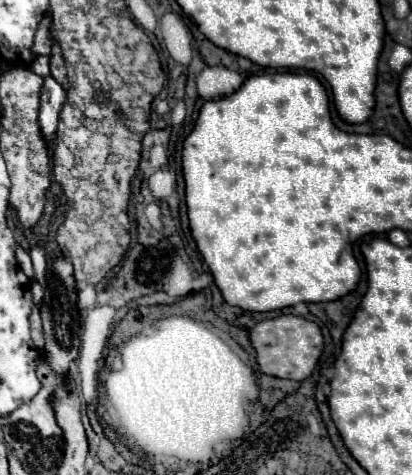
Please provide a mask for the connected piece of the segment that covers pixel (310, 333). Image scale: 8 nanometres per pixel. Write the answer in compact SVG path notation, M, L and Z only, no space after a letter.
M284 314L254 324L250 328L250 344L256 350L256 362L262 374L276 378L290 378L290 380L306 380L316 368L316 362L322 354L324 338L314 322L300 316Z

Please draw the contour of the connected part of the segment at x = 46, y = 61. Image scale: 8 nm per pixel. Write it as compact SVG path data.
M44 55L41 57L41 59L38 59L38 57L34 60L32 64L33 71L42 76L46 77L50 75L50 57L49 55Z

